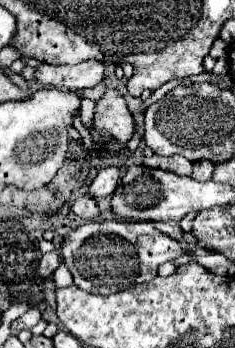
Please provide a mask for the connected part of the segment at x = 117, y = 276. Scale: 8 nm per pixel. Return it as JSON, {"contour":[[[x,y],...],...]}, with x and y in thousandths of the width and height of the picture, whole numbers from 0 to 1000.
{"contour":[[[366,638],[306,661],[264,695],[272,759],[315,793],[315,816],[391,845],[485,845],[528,828],[638,810],[681,759],[732,753],[766,736],[817,736],[800,695],[757,695],[655,655],[647,638]]]}

